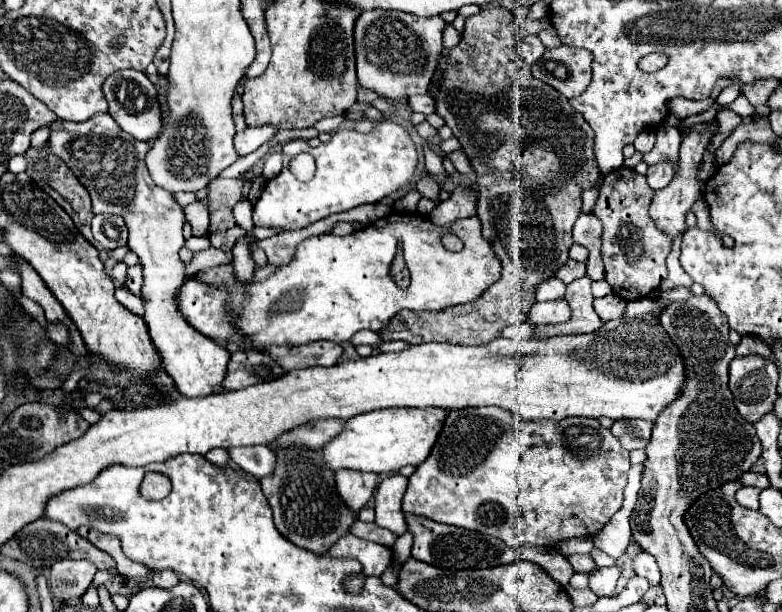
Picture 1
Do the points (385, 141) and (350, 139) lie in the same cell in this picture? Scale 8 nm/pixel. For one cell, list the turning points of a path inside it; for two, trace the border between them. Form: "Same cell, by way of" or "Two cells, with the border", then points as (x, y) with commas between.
Same cell, by way of (385, 143)

